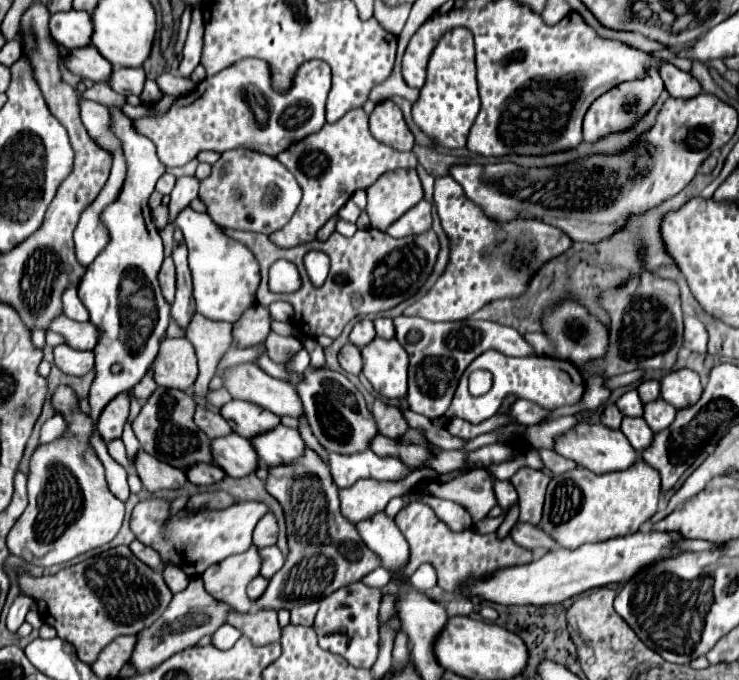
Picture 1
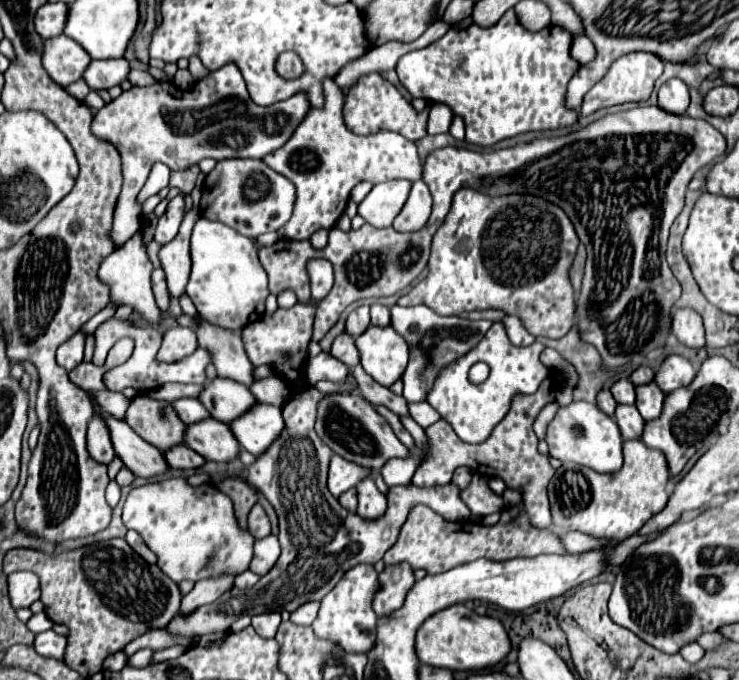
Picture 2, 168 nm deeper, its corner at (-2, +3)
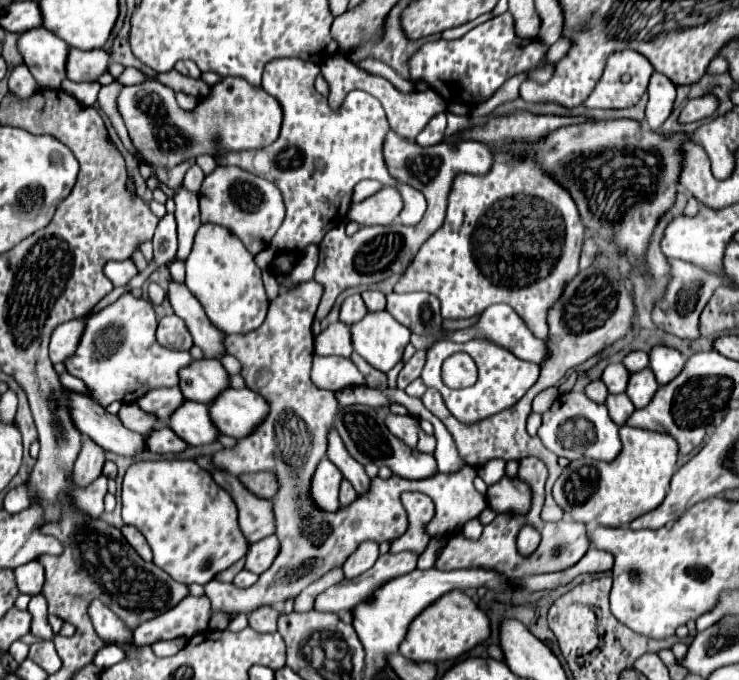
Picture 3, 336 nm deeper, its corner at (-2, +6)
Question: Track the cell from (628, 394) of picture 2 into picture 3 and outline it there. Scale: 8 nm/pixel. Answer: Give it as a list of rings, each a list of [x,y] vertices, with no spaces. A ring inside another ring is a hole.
[[[608,364],[606,370],[602,372],[602,382],[606,384],[610,394],[620,394],[626,390],[630,372],[622,364]]]

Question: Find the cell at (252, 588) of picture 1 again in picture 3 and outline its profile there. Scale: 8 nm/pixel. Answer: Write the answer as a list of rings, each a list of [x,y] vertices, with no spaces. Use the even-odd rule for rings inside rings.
[[[242,570],[242,572],[236,574],[236,578],[234,578],[232,584],[238,586],[238,588],[250,588],[256,580],[258,580],[256,574],[252,574],[252,572],[248,572],[248,570]]]

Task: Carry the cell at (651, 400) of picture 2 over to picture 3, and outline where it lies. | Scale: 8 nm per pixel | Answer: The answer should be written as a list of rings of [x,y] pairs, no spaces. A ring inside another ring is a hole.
[[[650,368],[640,370],[638,374],[630,374],[626,394],[628,394],[628,398],[632,400],[632,404],[636,408],[644,408],[646,402],[652,400],[656,390],[658,390],[658,382],[656,382],[656,378],[654,378]]]

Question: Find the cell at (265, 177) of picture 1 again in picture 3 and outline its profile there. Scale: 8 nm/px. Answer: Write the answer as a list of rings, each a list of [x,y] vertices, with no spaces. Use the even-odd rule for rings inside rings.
[[[218,166],[210,176],[204,178],[198,196],[200,196],[202,222],[212,222],[228,228],[232,234],[236,234],[242,240],[242,244],[252,256],[268,248],[272,236],[276,234],[284,218],[284,202],[280,190],[272,182],[258,178],[236,166],[230,168]]]

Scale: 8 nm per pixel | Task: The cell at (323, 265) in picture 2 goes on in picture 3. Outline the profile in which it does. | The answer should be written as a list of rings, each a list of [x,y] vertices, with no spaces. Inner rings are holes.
[[[314,280],[296,284],[290,290],[278,294],[268,308],[264,324],[248,334],[230,334],[224,338],[226,352],[238,358],[242,364],[242,378],[246,388],[262,394],[270,406],[270,414],[254,434],[238,438],[232,448],[222,448],[214,454],[214,466],[228,470],[230,474],[272,470],[278,476],[280,490],[274,498],[276,514],[276,536],[282,544],[280,554],[274,564],[258,578],[250,588],[236,588],[234,584],[224,584],[212,580],[204,586],[206,596],[212,602],[212,612],[222,610],[228,614],[250,614],[260,606],[272,606],[288,598],[298,596],[308,584],[316,582],[334,566],[342,566],[346,558],[364,540],[396,540],[408,530],[408,514],[400,502],[404,492],[422,492],[432,498],[436,512],[426,526],[430,536],[446,536],[478,516],[488,504],[486,496],[480,494],[472,480],[476,478],[476,468],[464,466],[454,474],[436,474],[426,480],[404,480],[400,476],[382,480],[372,478],[370,490],[358,496],[350,506],[340,508],[334,514],[320,512],[310,500],[310,478],[318,462],[326,456],[326,434],[332,426],[334,414],[338,412],[336,392],[322,390],[312,384],[310,368],[314,356],[314,336],[312,320],[322,296],[322,286]]]

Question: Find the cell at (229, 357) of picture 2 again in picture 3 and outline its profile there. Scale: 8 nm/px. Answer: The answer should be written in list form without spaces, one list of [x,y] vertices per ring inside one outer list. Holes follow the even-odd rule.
[[[170,280],[168,300],[172,304],[174,314],[180,316],[186,322],[186,326],[188,326],[192,338],[194,338],[194,344],[202,348],[204,356],[206,358],[218,358],[224,352],[224,344],[222,344],[224,334],[218,332],[210,324],[210,320],[204,314],[200,302],[186,288],[186,284],[178,284],[178,282]]]

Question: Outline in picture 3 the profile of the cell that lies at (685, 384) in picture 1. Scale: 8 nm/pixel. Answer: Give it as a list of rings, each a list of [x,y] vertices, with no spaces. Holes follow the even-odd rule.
[[[658,344],[650,350],[650,368],[656,374],[658,384],[666,384],[672,378],[676,378],[684,368],[684,364],[686,364],[686,358],[674,348]]]

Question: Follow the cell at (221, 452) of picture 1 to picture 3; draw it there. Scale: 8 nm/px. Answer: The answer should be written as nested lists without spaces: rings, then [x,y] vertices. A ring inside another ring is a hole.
[[[184,400],[178,410],[170,416],[170,428],[186,442],[186,444],[208,444],[218,438],[218,430],[208,418],[208,406],[200,402]]]

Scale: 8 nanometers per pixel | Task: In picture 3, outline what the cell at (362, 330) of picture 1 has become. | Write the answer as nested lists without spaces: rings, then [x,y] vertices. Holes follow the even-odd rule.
[[[354,294],[354,296],[348,296],[342,306],[340,306],[340,320],[348,326],[352,326],[354,322],[358,322],[360,318],[364,318],[364,314],[368,312],[364,300],[360,294]]]

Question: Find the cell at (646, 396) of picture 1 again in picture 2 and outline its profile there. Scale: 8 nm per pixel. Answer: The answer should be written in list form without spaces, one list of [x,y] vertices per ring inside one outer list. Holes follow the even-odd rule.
[[[638,367],[638,369],[632,373],[630,381],[632,381],[634,385],[648,385],[648,383],[654,381],[654,371],[652,371],[650,367]]]

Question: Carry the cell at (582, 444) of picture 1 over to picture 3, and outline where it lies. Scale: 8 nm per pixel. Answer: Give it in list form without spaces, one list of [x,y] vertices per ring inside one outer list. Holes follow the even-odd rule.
[[[576,390],[560,394],[552,404],[552,408],[544,412],[542,426],[538,428],[538,436],[548,450],[568,460],[578,460],[586,456],[592,460],[610,462],[620,454],[622,448],[618,438],[618,426],[608,416],[606,406],[590,400],[584,392],[576,392]]]

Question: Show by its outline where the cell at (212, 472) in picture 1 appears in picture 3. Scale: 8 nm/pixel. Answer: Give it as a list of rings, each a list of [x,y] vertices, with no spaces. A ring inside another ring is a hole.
[[[164,426],[164,428],[150,432],[150,436],[146,436],[146,448],[158,454],[182,452],[186,448],[186,442],[182,442],[182,438],[178,438],[168,426]]]

